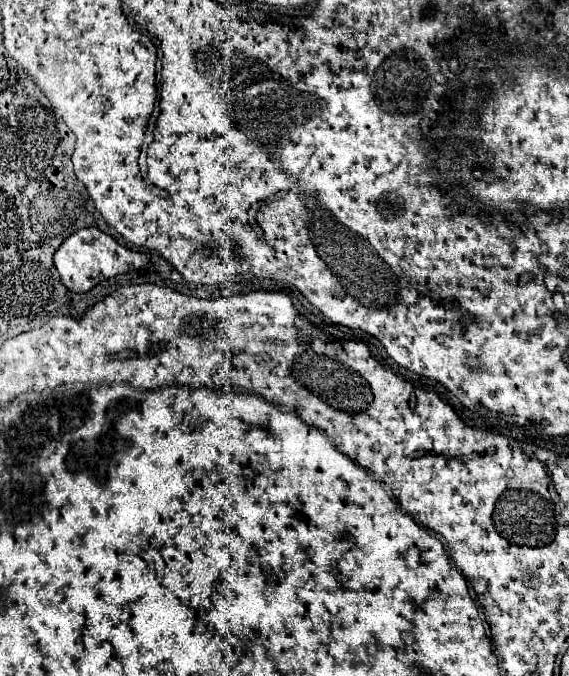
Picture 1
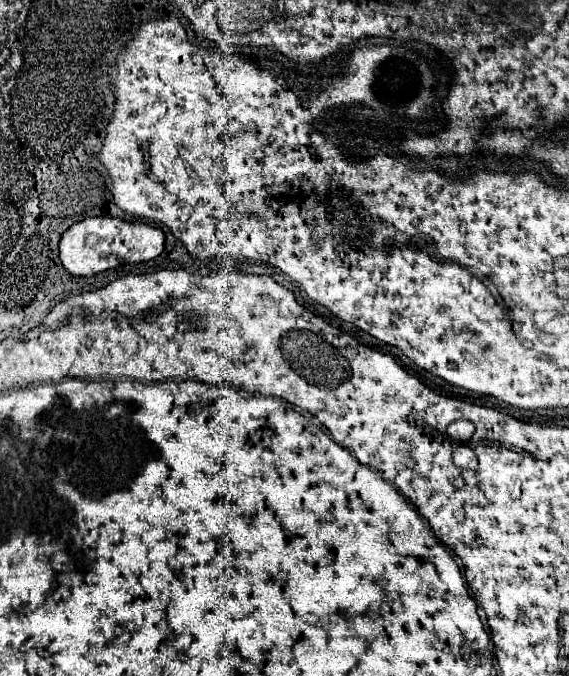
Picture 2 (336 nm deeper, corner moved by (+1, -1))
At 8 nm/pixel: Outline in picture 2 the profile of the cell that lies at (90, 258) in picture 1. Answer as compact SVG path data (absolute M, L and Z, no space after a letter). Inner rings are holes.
M90 217L74 223L60 239L60 261L64 269L76 277L90 277L122 263L152 261L164 251L164 233L146 223L126 223L114 217Z

